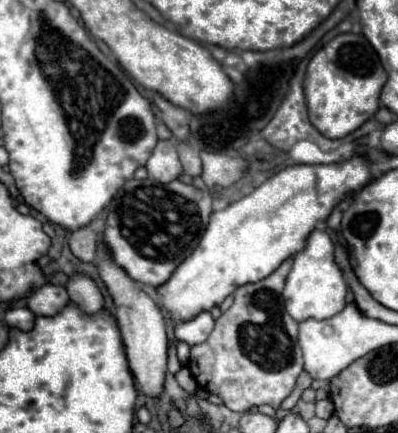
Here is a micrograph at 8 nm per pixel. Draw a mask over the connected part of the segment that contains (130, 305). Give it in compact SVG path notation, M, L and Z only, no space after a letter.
M111 262L99 264L99 274L107 284L113 302L117 306L117 322L123 334L123 342L127 348L129 368L135 376L135 384L141 394L145 396L159 396L165 388L165 374L167 374L167 336L165 336L165 318L161 308L151 300L147 292L143 292L121 268Z

